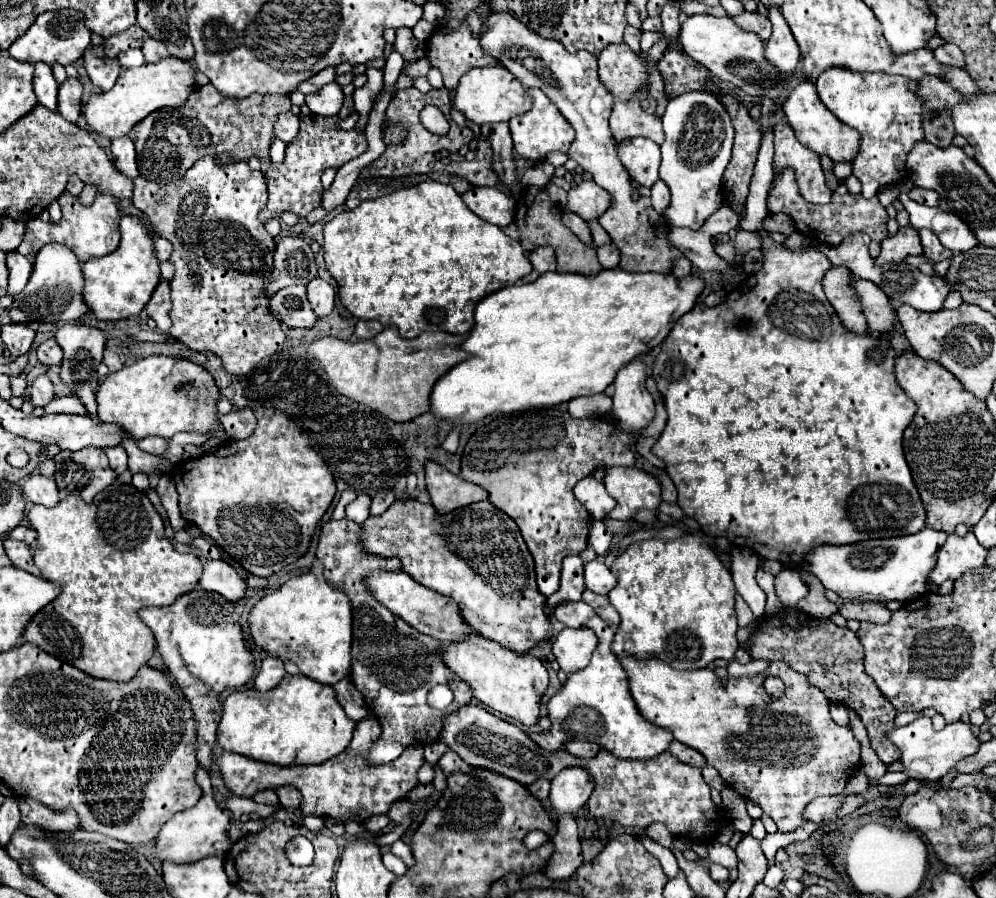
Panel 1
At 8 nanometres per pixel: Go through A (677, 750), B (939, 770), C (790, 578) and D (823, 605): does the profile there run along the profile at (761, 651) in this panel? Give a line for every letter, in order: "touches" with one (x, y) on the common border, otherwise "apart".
A: apart
B: touches (893, 743)
C: touches (791, 607)
D: touches (811, 615)

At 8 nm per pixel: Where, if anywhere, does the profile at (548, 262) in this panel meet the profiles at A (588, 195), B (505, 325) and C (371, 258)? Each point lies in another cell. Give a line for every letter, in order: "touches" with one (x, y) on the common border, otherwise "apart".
A: apart
B: touches (538, 276)
C: touches (531, 267)

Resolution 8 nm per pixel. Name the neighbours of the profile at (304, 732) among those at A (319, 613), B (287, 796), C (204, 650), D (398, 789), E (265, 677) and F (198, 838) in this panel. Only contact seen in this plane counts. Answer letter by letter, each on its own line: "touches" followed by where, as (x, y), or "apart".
A: touches (315, 679)
B: apart
C: touches (217, 722)
D: touches (293, 764)
E: touches (269, 689)
F: apart

